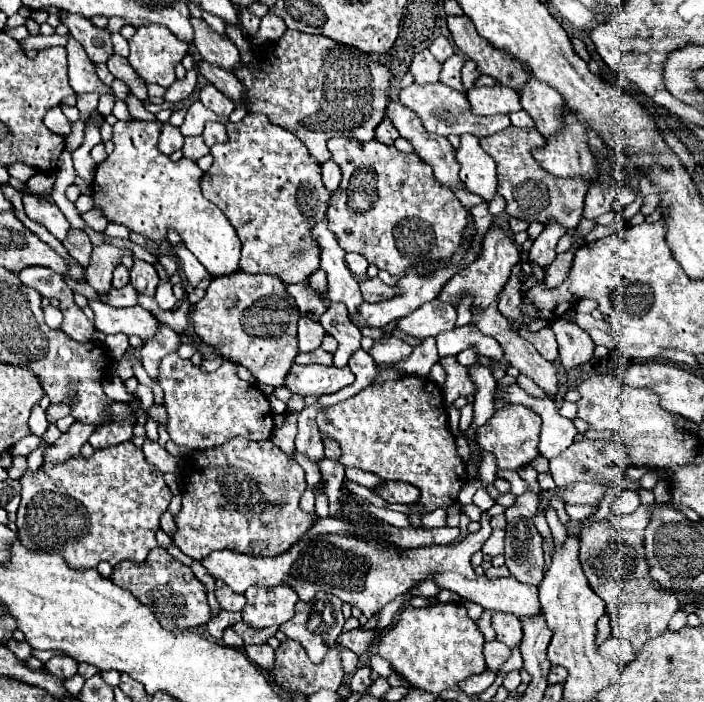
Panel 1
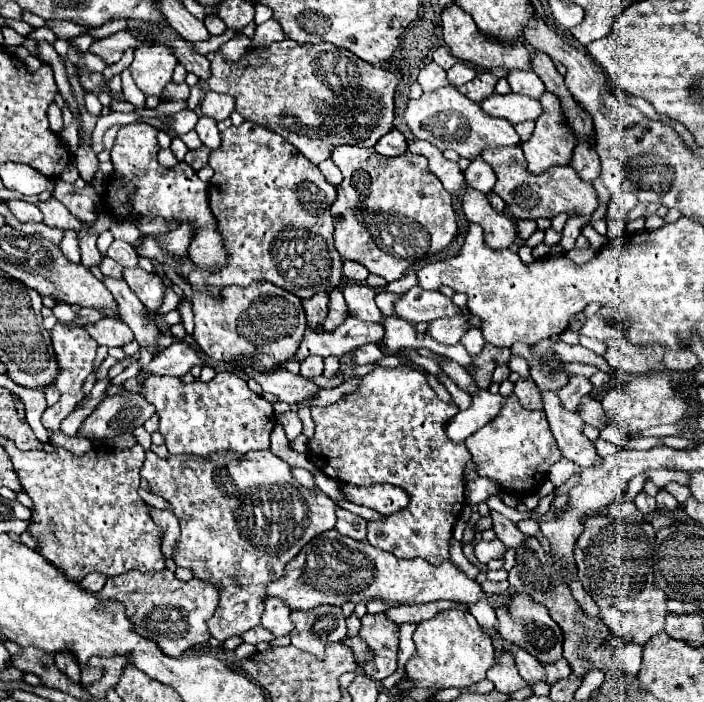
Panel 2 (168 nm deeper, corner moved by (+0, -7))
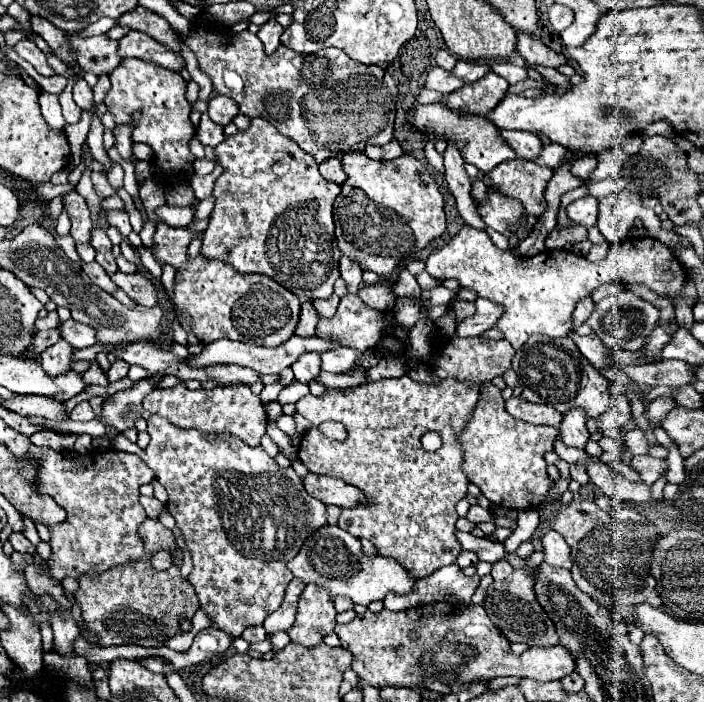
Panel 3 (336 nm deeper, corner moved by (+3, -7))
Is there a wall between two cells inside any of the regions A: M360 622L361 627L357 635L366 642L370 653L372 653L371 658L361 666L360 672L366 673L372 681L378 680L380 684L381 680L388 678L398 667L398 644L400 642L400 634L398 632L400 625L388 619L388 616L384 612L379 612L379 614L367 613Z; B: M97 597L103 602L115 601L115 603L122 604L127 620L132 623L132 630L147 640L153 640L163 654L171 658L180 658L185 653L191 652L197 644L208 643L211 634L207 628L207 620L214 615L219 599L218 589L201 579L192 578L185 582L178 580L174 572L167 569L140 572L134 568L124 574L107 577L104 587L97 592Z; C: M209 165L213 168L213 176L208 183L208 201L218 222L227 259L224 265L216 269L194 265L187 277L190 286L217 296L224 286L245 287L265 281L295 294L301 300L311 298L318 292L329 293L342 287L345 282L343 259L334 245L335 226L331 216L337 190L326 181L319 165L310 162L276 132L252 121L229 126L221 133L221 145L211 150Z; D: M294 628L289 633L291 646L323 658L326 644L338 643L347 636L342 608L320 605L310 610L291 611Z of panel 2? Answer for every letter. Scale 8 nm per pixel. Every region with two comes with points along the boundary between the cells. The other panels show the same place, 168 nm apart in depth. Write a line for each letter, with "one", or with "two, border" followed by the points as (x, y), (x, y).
A: one
B: one
C: one
D: one

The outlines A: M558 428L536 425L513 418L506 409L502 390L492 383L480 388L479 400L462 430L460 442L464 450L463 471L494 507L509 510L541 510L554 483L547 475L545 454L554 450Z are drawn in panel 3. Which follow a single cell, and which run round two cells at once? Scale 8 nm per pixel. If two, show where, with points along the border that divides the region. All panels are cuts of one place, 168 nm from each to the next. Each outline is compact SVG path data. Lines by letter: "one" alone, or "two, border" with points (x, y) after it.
A: one

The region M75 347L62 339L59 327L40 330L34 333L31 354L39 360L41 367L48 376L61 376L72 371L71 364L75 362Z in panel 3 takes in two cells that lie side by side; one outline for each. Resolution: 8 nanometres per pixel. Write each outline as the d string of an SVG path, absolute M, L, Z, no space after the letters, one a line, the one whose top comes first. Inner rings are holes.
M59 327L36 331L34 333L31 354L35 357L41 355L41 352L45 351L48 346L56 344L56 342L59 342L61 339L62 336L60 335Z
M61 339L56 344L48 346L36 358L48 376L57 377L72 371L71 364L75 362L72 356L75 355L75 350L75 347L72 347L64 339Z

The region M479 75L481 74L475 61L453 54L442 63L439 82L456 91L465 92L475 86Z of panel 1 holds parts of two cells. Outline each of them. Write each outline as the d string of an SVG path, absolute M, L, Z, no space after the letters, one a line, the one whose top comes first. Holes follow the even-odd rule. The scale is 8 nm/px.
M451 55L442 63L442 70L439 73L439 82L456 91L465 92L461 80L461 69L464 63L465 59L460 55Z
M466 58L461 69L462 86L464 87L465 91L468 91L472 86L475 86L474 83L479 75L481 74L479 73L476 62L472 61L470 58Z

